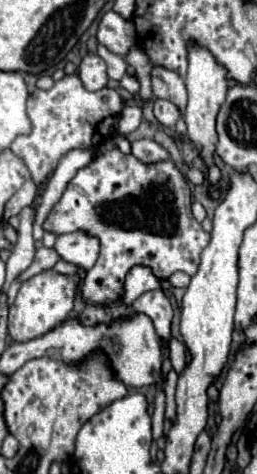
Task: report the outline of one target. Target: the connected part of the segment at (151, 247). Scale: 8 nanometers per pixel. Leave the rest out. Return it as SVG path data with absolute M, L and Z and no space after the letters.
M117 148L93 156L93 160L75 174L59 202L51 208L49 216L45 218L43 230L55 236L81 230L89 236L95 236L101 242L99 258L81 284L83 300L93 304L107 304L119 300L125 294L125 276L133 266L149 266L159 280L169 278L175 272L185 272L193 276L199 266L199 254L211 238L193 218L189 180L171 158L155 164L143 164L133 154L123 154Z

